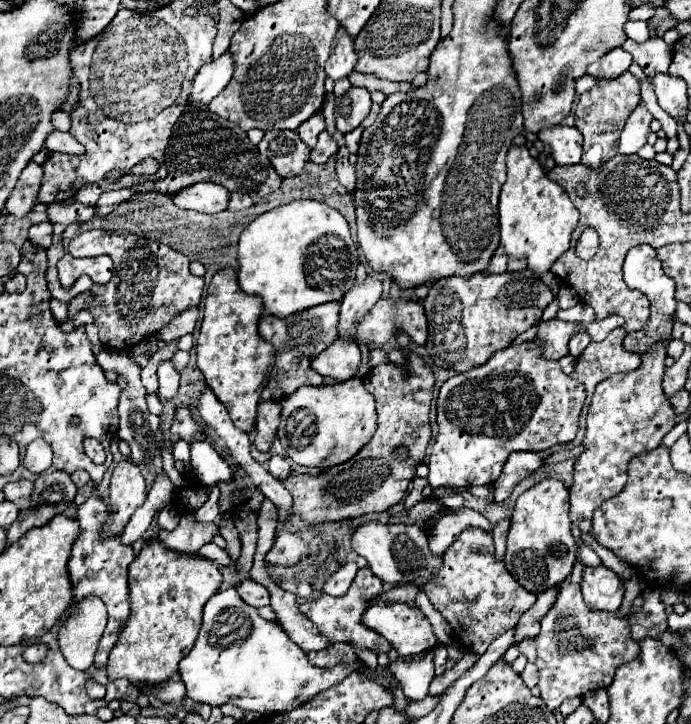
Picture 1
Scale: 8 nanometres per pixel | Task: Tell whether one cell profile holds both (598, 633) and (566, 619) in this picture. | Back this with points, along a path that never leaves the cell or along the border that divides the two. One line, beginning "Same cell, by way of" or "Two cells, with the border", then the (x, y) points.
Same cell, by way of (583, 624)

